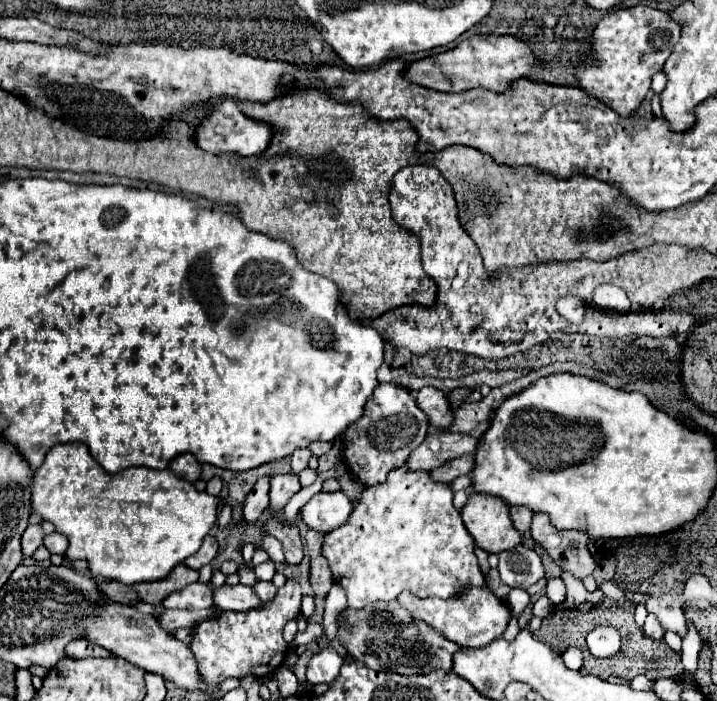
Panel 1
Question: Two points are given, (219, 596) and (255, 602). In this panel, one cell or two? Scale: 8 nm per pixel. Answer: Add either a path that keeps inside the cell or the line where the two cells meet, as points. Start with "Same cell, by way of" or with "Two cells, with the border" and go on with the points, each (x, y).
Same cell, by way of (239, 605)

